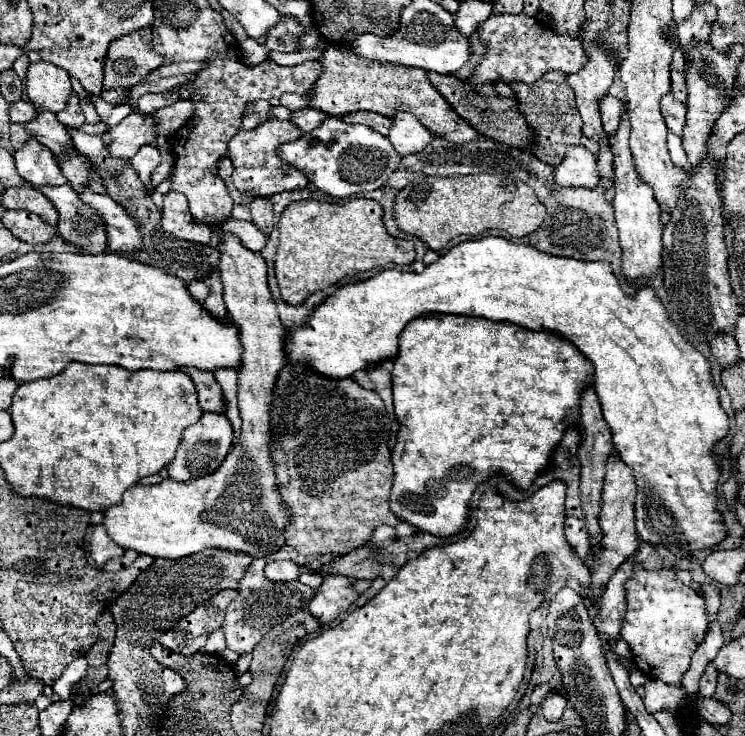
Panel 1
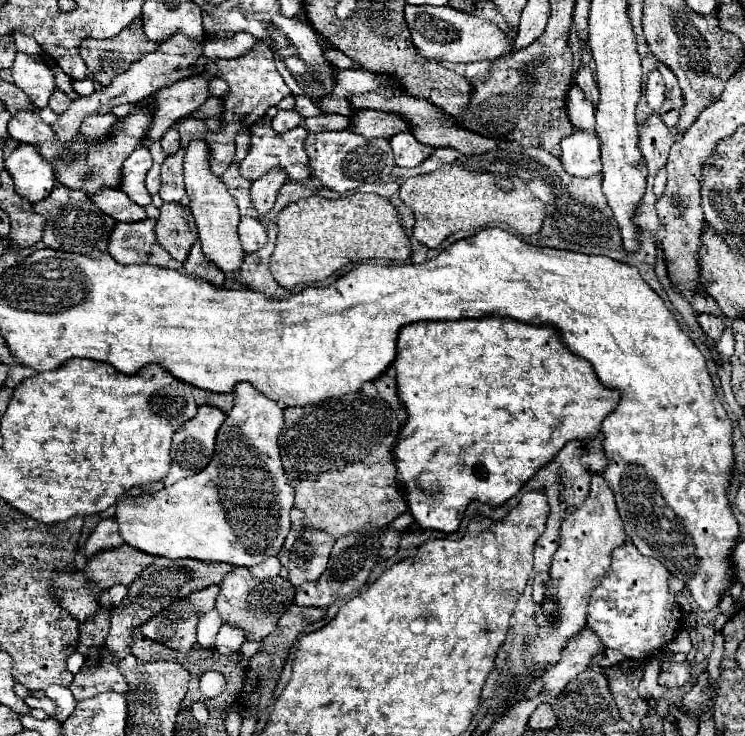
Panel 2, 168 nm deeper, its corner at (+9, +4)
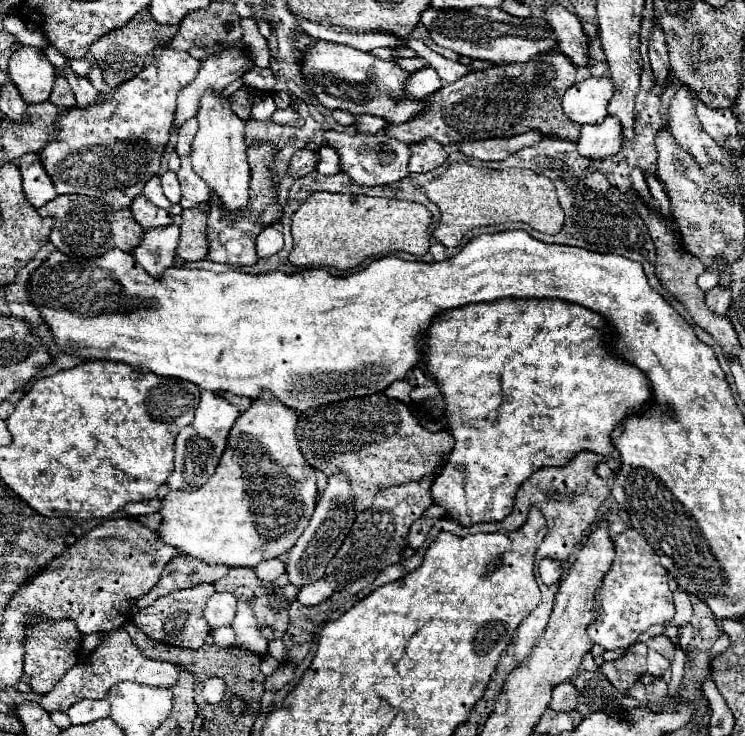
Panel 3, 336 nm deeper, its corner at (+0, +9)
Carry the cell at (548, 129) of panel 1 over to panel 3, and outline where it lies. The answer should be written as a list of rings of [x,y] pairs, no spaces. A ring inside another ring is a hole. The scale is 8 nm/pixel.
[[[559,49],[535,55],[527,63],[491,65],[483,71],[471,71],[455,83],[447,83],[429,95],[425,99],[427,107],[421,115],[411,117],[407,123],[389,123],[385,135],[407,145],[427,137],[439,141],[441,145],[453,145],[469,139],[513,137],[527,131],[539,131],[543,137],[575,143],[581,125],[571,121],[561,107],[563,93],[575,83],[575,71],[575,63]]]

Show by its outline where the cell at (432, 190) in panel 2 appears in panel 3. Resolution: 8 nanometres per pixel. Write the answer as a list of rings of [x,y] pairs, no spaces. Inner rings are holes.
[[[451,163],[439,177],[427,181],[421,191],[439,207],[441,223],[433,229],[433,237],[445,247],[457,247],[471,227],[499,225],[507,221],[523,221],[535,231],[553,235],[563,225],[563,209],[559,207],[553,183],[529,169],[487,169],[469,163]]]

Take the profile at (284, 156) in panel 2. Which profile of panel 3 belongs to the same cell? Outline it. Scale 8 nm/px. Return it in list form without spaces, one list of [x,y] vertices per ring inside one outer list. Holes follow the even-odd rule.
[[[327,145],[319,147],[317,155],[319,155],[319,161],[317,161],[315,169],[319,173],[323,173],[323,175],[335,175],[335,173],[339,173],[339,157],[335,155],[335,151],[331,151],[331,147],[327,147]]]

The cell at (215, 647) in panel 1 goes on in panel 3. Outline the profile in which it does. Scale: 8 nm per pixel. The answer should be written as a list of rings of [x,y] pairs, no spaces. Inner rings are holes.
[[[215,593],[205,605],[205,619],[211,629],[229,627],[233,623],[237,599],[231,593]]]

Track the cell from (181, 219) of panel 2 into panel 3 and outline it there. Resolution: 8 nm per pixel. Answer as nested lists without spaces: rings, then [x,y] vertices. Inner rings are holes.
[[[199,203],[193,209],[183,209],[181,213],[181,239],[175,249],[185,261],[199,261],[207,255],[207,213],[209,203]]]

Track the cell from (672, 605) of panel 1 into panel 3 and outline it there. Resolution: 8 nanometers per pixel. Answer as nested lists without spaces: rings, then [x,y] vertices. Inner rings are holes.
[[[633,529],[619,533],[613,541],[615,559],[593,599],[595,621],[587,627],[587,633],[593,643],[603,649],[627,649],[639,641],[639,635],[647,631],[647,627],[655,623],[667,625],[675,615],[675,605],[667,585],[667,569],[659,563],[659,555],[651,545]]]

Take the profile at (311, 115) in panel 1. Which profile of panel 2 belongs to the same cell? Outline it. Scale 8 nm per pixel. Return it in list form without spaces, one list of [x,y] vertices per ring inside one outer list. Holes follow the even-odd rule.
[[[320,114],[316,118],[306,118],[306,130],[308,132],[324,132],[324,130],[348,130],[350,120],[340,114]]]

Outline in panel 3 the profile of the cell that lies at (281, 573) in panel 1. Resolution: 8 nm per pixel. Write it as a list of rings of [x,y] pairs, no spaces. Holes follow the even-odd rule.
[[[267,559],[257,565],[257,577],[263,581],[275,581],[281,573],[285,573],[285,563],[281,559]]]

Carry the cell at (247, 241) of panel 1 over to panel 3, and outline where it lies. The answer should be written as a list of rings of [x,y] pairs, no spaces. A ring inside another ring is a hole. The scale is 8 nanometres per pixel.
[[[275,225],[263,227],[263,231],[257,235],[255,239],[255,247],[257,247],[257,255],[259,257],[271,257],[277,251],[283,249],[283,235]]]

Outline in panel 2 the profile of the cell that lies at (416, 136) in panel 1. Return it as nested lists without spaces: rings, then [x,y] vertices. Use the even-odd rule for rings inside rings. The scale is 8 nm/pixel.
[[[410,132],[396,134],[394,138],[390,138],[390,144],[394,150],[396,166],[400,168],[414,168],[434,152],[434,148],[420,144]]]

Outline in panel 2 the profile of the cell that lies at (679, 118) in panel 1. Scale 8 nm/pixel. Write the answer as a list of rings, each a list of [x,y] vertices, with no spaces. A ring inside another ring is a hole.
[[[652,70],[646,78],[646,88],[644,88],[644,96],[648,100],[648,106],[652,108],[652,112],[658,112],[662,102],[664,102],[664,80],[660,76],[658,70]]]

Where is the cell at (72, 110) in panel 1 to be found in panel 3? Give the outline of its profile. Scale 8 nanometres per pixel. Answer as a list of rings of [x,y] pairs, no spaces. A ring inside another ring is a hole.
[[[57,77],[57,83],[55,83],[53,91],[51,91],[49,101],[55,103],[55,105],[63,105],[63,107],[75,107],[75,95],[73,95],[67,79]]]

